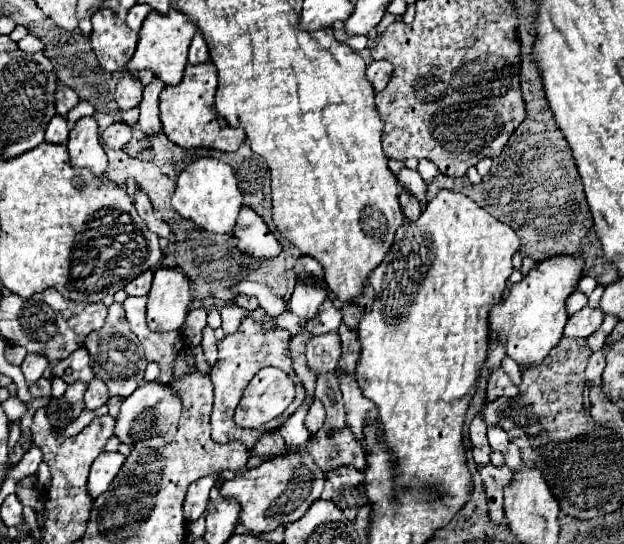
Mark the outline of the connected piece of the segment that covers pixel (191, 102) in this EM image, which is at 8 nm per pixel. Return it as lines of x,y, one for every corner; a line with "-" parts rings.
211,60
201,64
187,64
181,84
165,86
161,92
161,124
165,136
181,146
183,150
191,148
213,148
221,152
235,152
243,140
245,132
241,128
231,128
225,118
213,110
217,90
217,68

